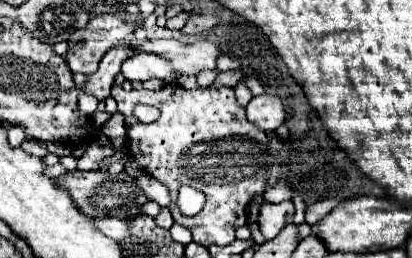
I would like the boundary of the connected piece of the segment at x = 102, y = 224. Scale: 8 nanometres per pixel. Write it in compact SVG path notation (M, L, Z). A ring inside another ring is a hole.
M93 218L97 230L101 230L105 236L113 236L113 240L121 242L121 240L129 240L131 232L127 228L125 220L119 218Z

